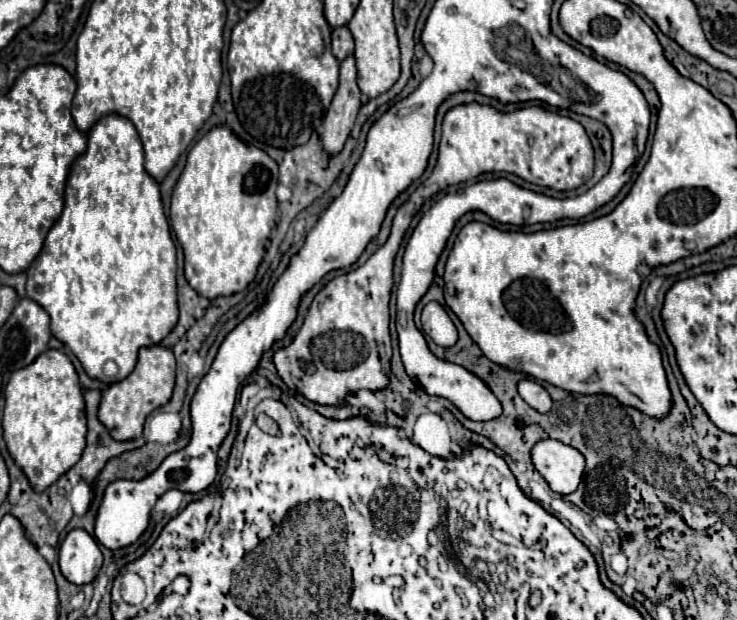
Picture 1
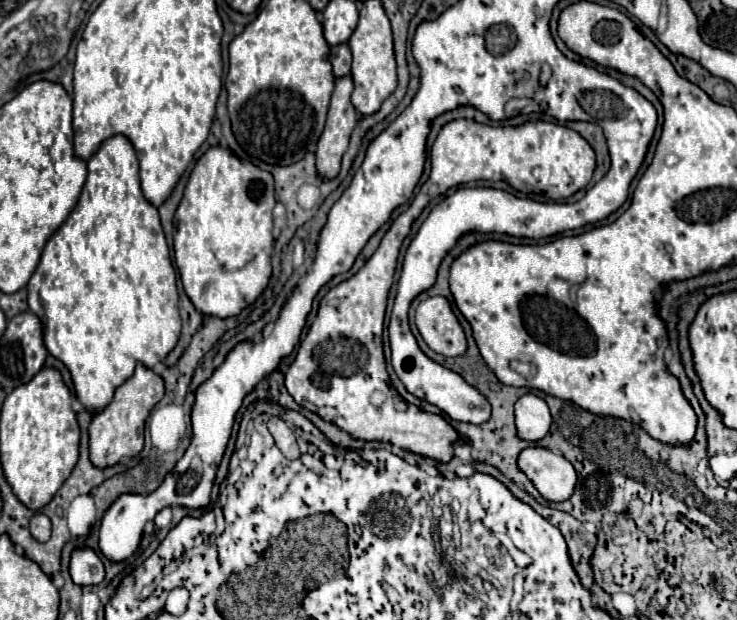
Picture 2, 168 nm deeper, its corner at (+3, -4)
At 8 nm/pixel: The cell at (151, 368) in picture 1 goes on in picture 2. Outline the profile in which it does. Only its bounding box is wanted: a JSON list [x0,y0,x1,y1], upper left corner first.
[89,363,163,467]

